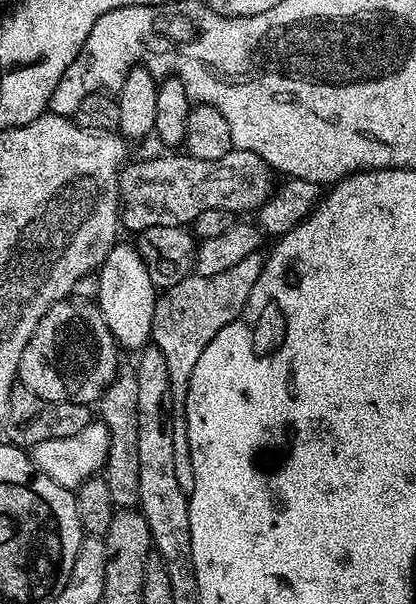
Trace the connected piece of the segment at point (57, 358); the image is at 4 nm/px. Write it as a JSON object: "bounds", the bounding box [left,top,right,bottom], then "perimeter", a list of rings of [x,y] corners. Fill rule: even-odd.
{"bounds":[18,297,122,405],"perimeter":[[[73,297],[60,299],[46,309],[26,349],[22,349],[18,382],[48,403],[92,405],[114,381],[122,366],[120,354],[121,348],[110,333],[110,325],[106,325],[106,317],[102,317],[95,302]]]}

